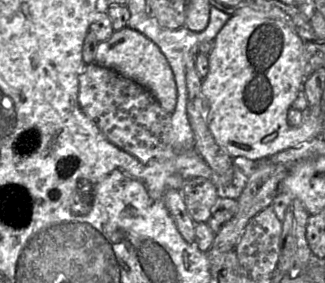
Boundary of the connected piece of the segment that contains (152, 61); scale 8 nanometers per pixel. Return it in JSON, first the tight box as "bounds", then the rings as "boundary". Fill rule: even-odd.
{"bounds":[95,26,177,113],"boundary":[[[128,26],[114,31],[108,40],[99,42],[95,63],[112,69],[147,89],[167,113],[174,111],[177,91],[171,67],[158,46],[139,31]]]}

